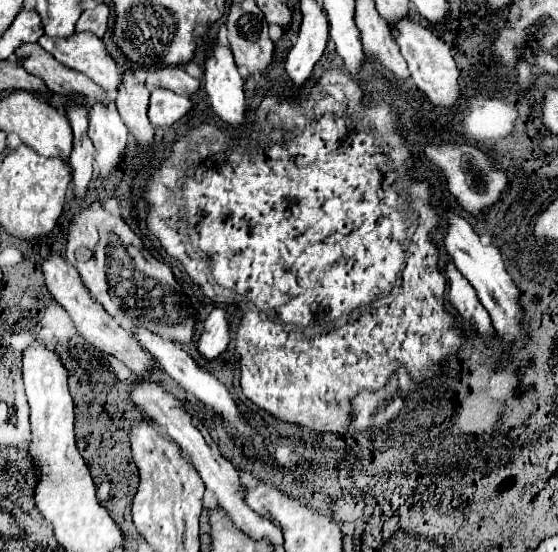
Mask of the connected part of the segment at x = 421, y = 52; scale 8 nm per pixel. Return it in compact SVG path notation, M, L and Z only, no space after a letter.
M405 18L403 22L399 22L397 30L399 30L397 44L401 48L403 58L409 64L413 84L419 90L423 90L435 106L447 108L447 110L459 108L461 98L463 98L463 92L461 92L461 86L459 86L459 70L457 70L457 64L455 64L455 60L453 60L451 50L447 48L447 44L441 38L437 38L431 30L419 26L417 22L413 22L409 18Z

